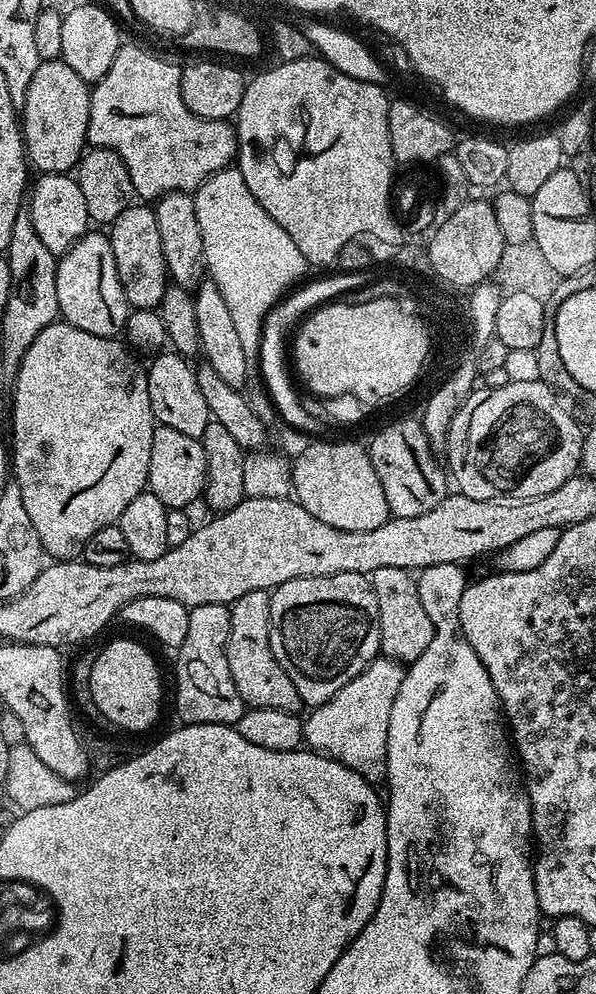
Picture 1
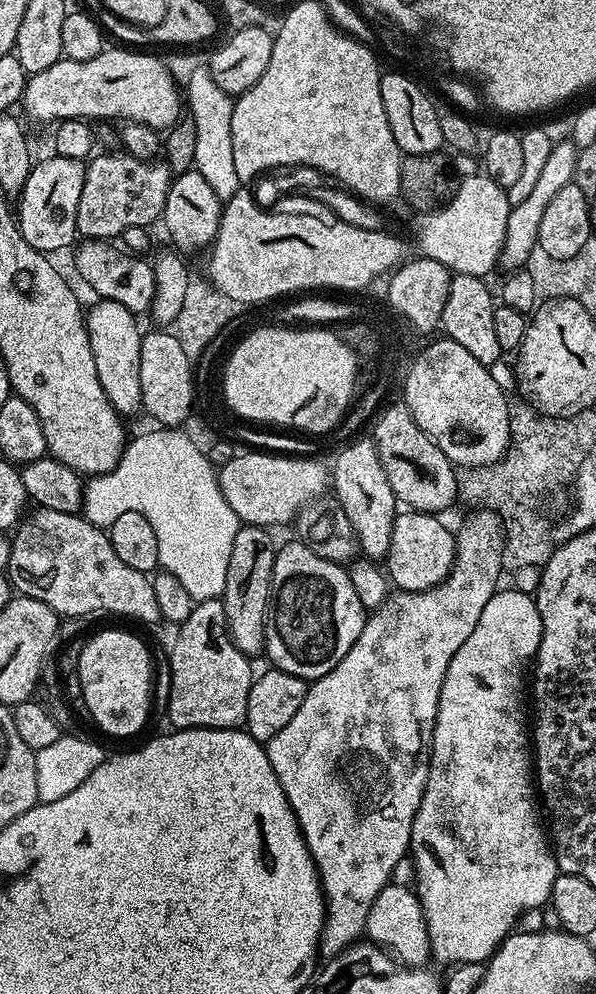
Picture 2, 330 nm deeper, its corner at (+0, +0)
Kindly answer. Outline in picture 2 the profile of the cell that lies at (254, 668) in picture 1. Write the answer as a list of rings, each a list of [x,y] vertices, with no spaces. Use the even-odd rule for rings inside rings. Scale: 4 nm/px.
[[[255,526],[241,527],[240,533],[234,538],[230,550],[230,566],[226,566],[226,590],[223,594],[224,613],[228,623],[228,636],[238,646],[242,655],[255,658],[265,651],[266,622],[268,621],[268,600],[272,597],[272,571],[278,551],[277,541],[272,541],[273,533],[266,528]]]

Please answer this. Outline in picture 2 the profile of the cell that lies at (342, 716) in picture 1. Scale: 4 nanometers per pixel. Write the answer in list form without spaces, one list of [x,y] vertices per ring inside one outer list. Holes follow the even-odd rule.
[[[476,510],[472,517],[461,526],[460,532],[455,533],[456,537],[456,561],[450,570],[450,574],[438,586],[434,586],[430,590],[422,590],[421,592],[402,592],[399,590],[393,591],[386,598],[386,602],[382,602],[382,606],[378,606],[374,611],[365,619],[362,626],[362,634],[358,634],[358,642],[354,642],[354,646],[350,646],[350,650],[346,654],[346,658],[342,658],[342,662],[338,662],[338,666],[334,666],[334,670],[330,670],[330,674],[326,674],[322,678],[311,681],[308,685],[308,693],[306,698],[302,698],[302,706],[298,706],[298,714],[294,714],[294,718],[290,718],[290,722],[286,722],[286,726],[282,726],[282,730],[278,730],[278,734],[274,734],[274,738],[270,738],[267,742],[268,757],[270,758],[270,766],[274,766],[274,774],[278,774],[278,782],[282,786],[282,790],[286,794],[286,798],[290,802],[290,806],[296,815],[298,826],[304,835],[304,841],[308,847],[308,852],[312,855],[312,860],[316,864],[316,873],[320,876],[320,891],[324,898],[324,929],[320,935],[320,950],[319,955],[324,958],[331,958],[339,955],[350,947],[351,944],[357,943],[365,935],[365,928],[367,926],[367,915],[370,908],[374,903],[374,898],[377,898],[380,891],[393,879],[392,876],[396,872],[396,867],[400,863],[405,863],[406,857],[410,852],[410,834],[414,826],[414,814],[418,814],[418,806],[422,802],[422,794],[426,790],[426,778],[428,777],[428,767],[430,766],[430,758],[432,757],[432,739],[434,738],[434,726],[438,718],[438,698],[442,694],[442,682],[446,682],[446,670],[450,670],[450,658],[454,658],[454,654],[458,654],[458,649],[462,647],[462,642],[466,642],[466,638],[470,638],[470,633],[474,631],[474,626],[478,626],[478,617],[482,615],[482,606],[486,606],[486,602],[490,602],[490,598],[498,591],[498,583],[496,579],[499,578],[500,572],[505,571],[503,564],[503,546],[505,537],[502,535],[502,521],[501,516],[496,511],[491,510]]]

